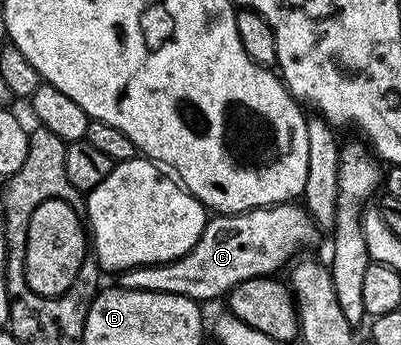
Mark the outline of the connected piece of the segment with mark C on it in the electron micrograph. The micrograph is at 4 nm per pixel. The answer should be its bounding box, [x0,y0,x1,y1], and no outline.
[119,200,313,304]

